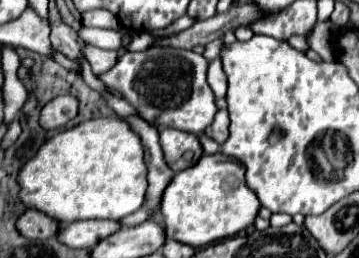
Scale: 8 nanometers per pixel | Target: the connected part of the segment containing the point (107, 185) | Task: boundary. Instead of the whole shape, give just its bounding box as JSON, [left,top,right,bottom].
[18,115,148,225]

